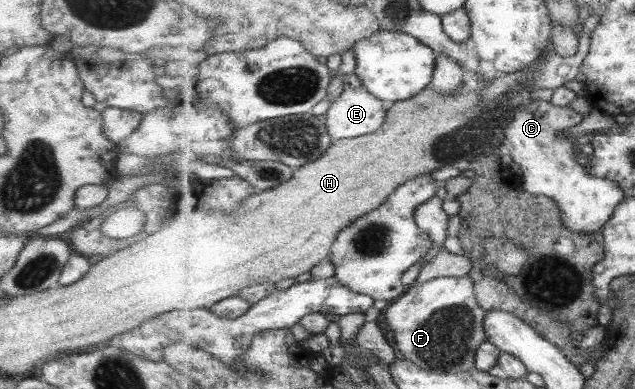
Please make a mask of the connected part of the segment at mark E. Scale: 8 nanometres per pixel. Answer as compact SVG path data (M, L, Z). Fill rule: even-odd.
M356 73L345 75L343 91L338 98L333 99L331 106L325 113L328 117L326 121L328 132L336 140L353 139L354 137L374 134L386 122L389 105L387 101L373 95L363 85L362 79L359 79Z

